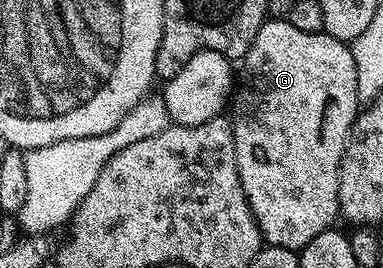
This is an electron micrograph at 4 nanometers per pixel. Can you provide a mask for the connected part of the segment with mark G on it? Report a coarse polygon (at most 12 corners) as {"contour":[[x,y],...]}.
{"contour":[[263,23],[232,99],[271,247],[340,215],[360,110],[350,47]]}

